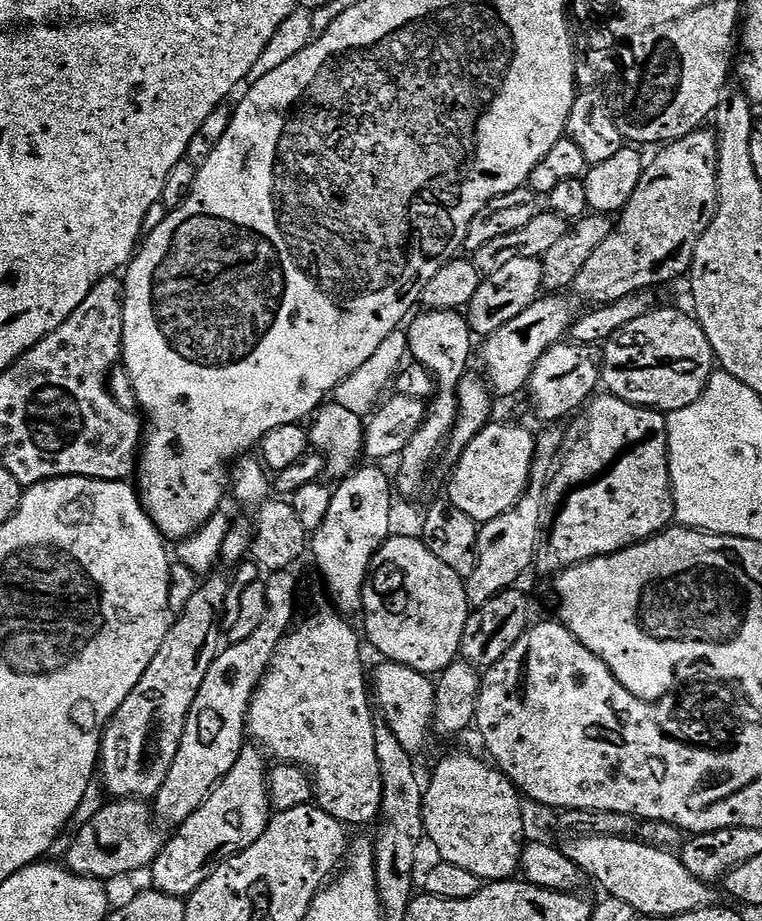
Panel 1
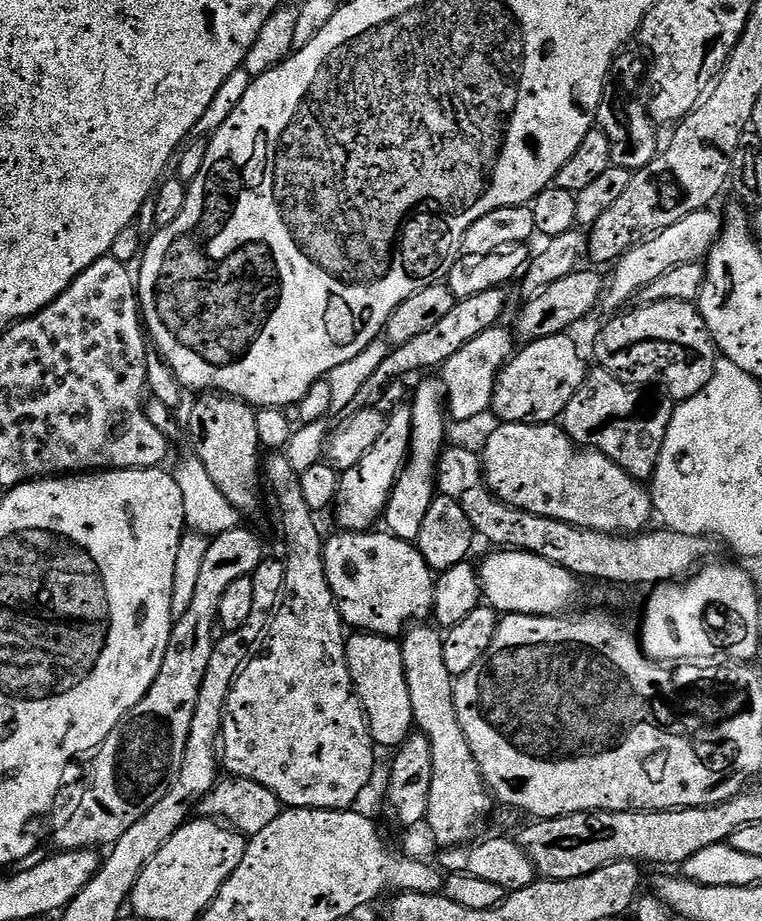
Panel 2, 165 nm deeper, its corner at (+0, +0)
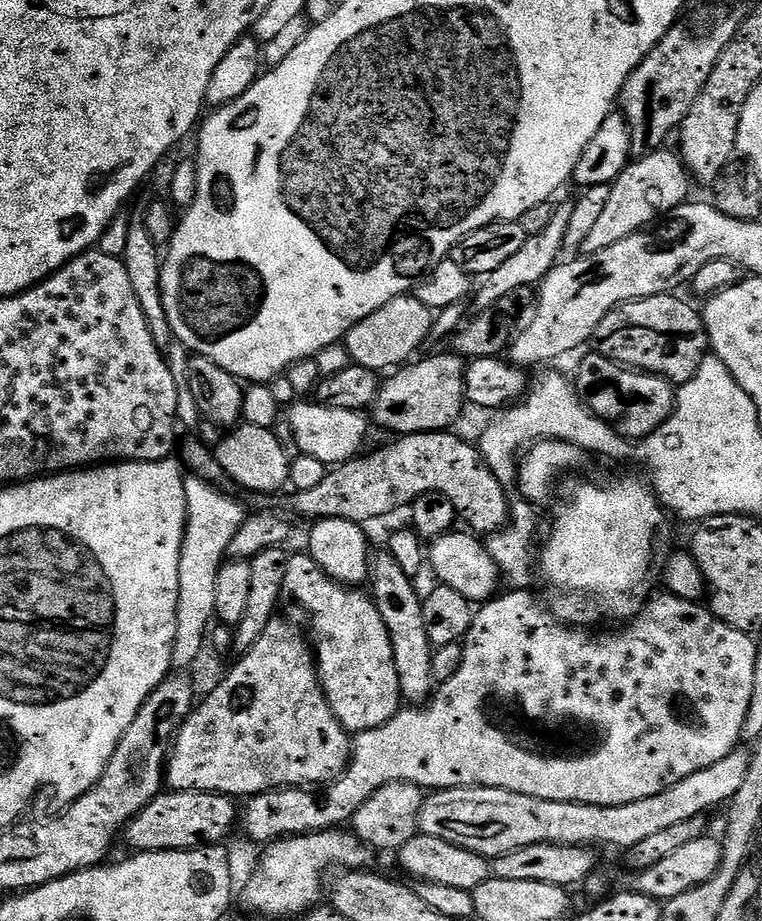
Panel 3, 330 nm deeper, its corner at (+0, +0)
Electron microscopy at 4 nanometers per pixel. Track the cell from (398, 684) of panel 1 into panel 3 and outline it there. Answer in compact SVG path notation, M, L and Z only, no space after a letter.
M301 554L289 555L284 579L284 596L294 603L301 604L308 611L308 620L312 623L310 640L314 645L316 671L320 674L320 687L328 700L330 710L338 718L338 722L349 734L374 730L390 718L394 718L402 708L402 697L398 686L398 670L394 670L394 650L390 646L390 634L386 630L386 622L382 622L382 614L378 614L376 604L371 595L364 596L352 586L334 582L314 562L311 556Z

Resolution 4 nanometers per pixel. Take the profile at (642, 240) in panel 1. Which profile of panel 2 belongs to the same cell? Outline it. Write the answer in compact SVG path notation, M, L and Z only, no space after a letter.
M577 270L566 278L558 278L558 282L546 286L546 290L527 301L528 305L521 310L520 317L516 320L516 328L514 327L517 341L533 344L535 340L567 333L572 330L568 328L574 327L579 320L586 319L595 308L598 308L606 287L605 277L600 277L596 272L584 271Z

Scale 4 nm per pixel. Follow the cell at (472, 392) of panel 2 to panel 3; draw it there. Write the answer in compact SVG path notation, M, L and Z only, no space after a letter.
M451 350L438 355L428 354L422 358L425 360L409 362L381 383L380 393L370 409L370 420L375 427L377 424L388 432L396 432L392 434L397 437L419 432L443 432L453 427L460 411L466 408L466 360Z

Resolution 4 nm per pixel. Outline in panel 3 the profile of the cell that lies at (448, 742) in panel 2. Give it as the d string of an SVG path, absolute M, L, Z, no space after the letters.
M386 550L371 557L368 565L368 580L372 589L370 595L376 604L382 622L390 634L390 646L394 650L394 670L398 670L398 686L401 697L413 705L420 706L433 695L432 653L430 638L426 638L426 625L422 619L424 601L421 593L416 593L413 577L398 566L398 561Z

